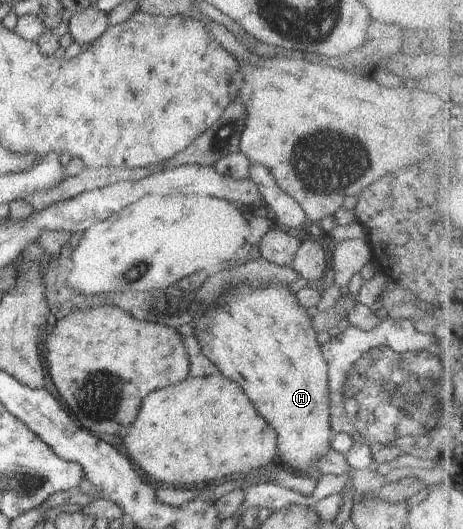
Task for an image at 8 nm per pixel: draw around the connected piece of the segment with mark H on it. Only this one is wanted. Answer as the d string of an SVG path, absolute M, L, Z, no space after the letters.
M234 286L226 292L228 296L224 298L224 304L218 304L190 324L194 328L193 337L202 348L202 355L216 366L222 376L232 378L232 382L246 392L250 402L256 406L256 412L268 420L268 426L274 428L280 458L278 466L304 477L310 469L314 469L312 462L328 454L335 433L330 423L328 364L322 357L310 315L300 302L296 302L296 296L288 286Z

